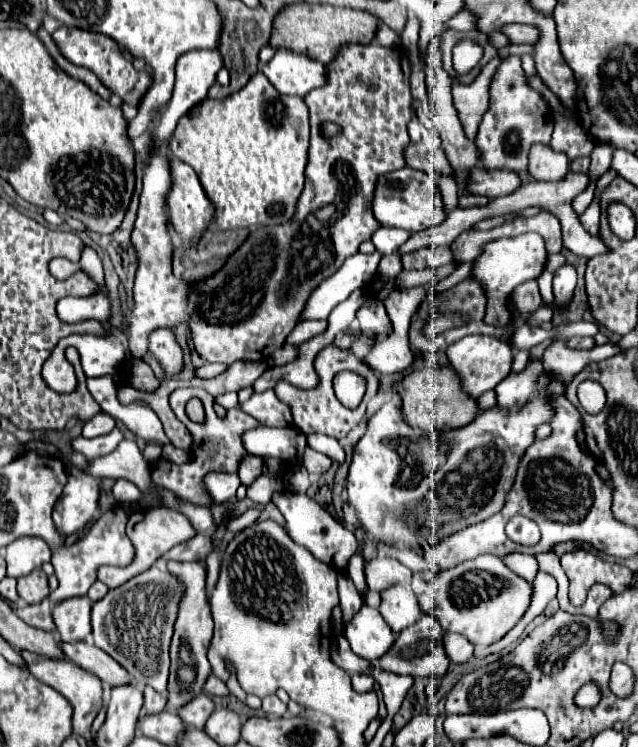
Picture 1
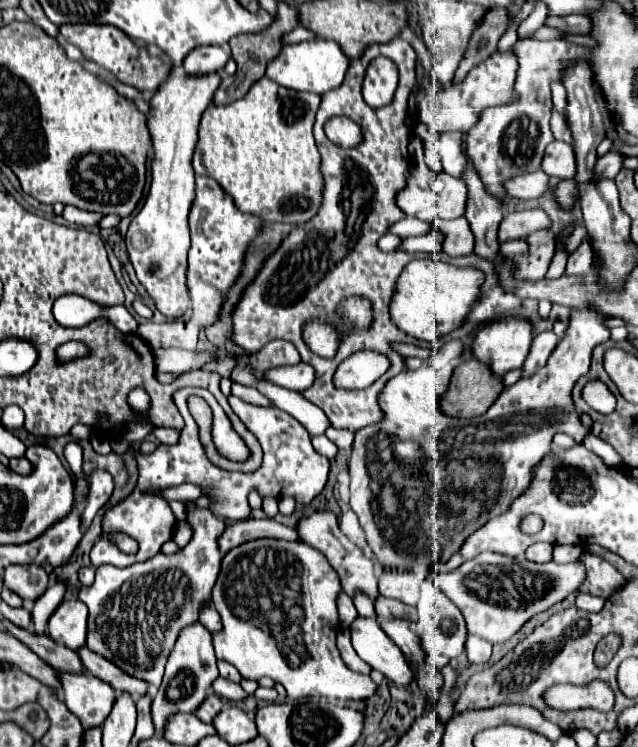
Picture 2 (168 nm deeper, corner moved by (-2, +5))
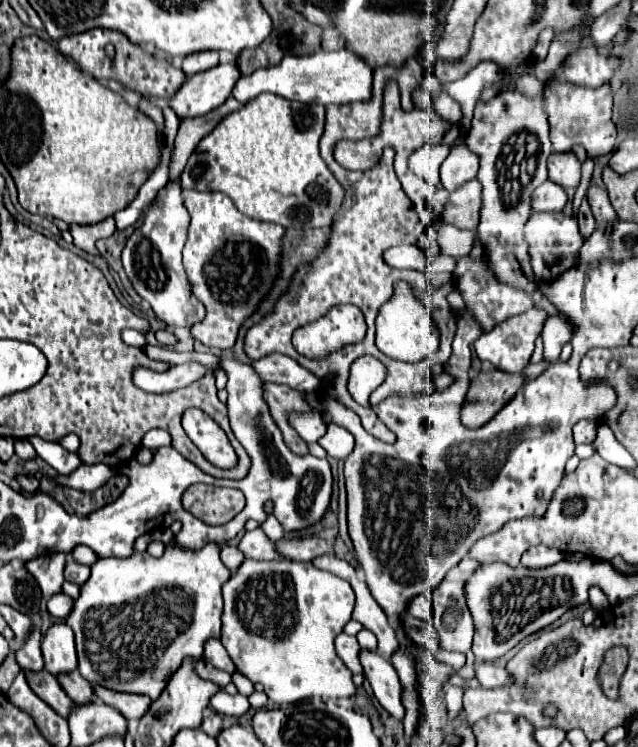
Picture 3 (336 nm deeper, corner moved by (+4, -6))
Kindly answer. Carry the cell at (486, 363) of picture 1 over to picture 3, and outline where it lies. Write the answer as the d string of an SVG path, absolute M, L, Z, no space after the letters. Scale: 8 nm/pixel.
M531 307L525 313L519 313L519 315L505 319L503 323L493 327L489 333L483 333L475 341L475 351L477 351L479 359L489 359L501 371L521 373L525 369L525 365L529 363L533 351L535 351L535 341L541 335L545 319L547 319L547 311L539 309L539 307Z

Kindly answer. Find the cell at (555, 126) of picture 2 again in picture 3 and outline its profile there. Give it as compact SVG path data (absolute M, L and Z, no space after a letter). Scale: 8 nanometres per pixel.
M551 79L543 89L545 89L545 113L551 125L551 143L555 151L571 151L573 145L582 145L589 157L595 157L595 155L605 155L614 150L617 144L617 128L612 121L613 91L609 83L597 89L591 89L591 87Z

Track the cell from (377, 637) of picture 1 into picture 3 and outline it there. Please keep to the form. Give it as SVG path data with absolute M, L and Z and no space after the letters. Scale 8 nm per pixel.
M361 651L361 665L381 707L391 717L401 721L405 715L405 707L401 703L403 687L395 667L387 659L383 659L377 651Z

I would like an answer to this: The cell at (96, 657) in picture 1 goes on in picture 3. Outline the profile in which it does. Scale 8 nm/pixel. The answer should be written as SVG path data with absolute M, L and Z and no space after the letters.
M95 687L95 697L101 699L103 703L107 703L109 707L115 707L129 721L131 719L141 719L151 705L151 699L145 697L145 695L115 693L115 691L109 691L105 687Z

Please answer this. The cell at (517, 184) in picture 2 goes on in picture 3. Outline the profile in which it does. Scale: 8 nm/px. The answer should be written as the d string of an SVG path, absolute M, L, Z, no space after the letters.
M545 181L533 193L533 211L563 211L567 203L567 191L553 181Z

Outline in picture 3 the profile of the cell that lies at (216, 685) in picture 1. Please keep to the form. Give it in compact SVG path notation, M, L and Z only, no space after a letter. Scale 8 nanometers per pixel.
M219 691L211 697L211 707L219 713L219 715L235 715L241 717L243 713L247 713L249 709L249 701L245 695L237 693L237 695L227 695L225 691Z

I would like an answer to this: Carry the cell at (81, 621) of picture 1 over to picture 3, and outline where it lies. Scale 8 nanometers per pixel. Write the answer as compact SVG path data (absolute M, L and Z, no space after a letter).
M57 623L49 627L49 631L41 641L41 653L45 661L43 669L49 671L53 677L77 669L73 631L69 631L65 623Z

